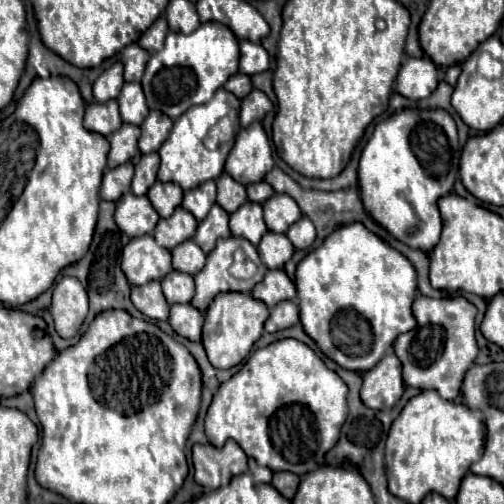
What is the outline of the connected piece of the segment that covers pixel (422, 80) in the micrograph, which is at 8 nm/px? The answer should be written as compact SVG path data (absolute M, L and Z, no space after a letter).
M407 57L399 69L395 89L409 99L423 99L437 87L437 65L425 57Z

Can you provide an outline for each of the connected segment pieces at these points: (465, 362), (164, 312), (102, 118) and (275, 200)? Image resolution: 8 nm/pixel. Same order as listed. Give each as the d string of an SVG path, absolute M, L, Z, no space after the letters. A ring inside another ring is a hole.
M419 295L413 303L417 327L395 339L395 355L403 365L403 381L417 389L435 389L443 399L457 399L465 371L477 357L475 315L477 307L465 297L431 299Z
M151 281L151 283L139 285L139 287L131 287L131 301L147 317L163 319L163 321L169 317L169 303L161 291L159 281Z
M115 99L105 101L105 103L91 103L85 109L85 129L101 133L101 135L111 135L113 131L117 131L123 121L119 115L119 105Z
M275 193L271 199L267 199L263 203L265 209L265 219L267 219L267 227L269 231L279 231L285 233L287 227L291 223L295 223L297 219L301 219L301 211L299 205L295 203L295 199L291 199L289 195L279 195Z

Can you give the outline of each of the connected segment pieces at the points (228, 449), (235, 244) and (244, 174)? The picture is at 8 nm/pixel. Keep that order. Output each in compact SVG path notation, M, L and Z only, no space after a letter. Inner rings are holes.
M229 439L221 449L213 445L193 445L193 467L195 481L207 489L217 489L219 485L227 485L233 475L227 477L229 471L247 471L247 455L245 451Z
M225 237L219 239L217 247L207 255L207 263L205 267L195 275L195 299L191 301L193 307L199 307L199 311L207 309L207 303L211 303L211 299L217 293L223 291L243 291L243 293L251 293L251 287L255 283L259 283L259 279L263 279L267 267L261 263L259 253L255 249L255 245L251 245L247 239L243 237ZM235 249L243 249L243 253L257 265L257 275L253 279L235 279L233 275L229 275L227 267L231 265L231 257Z
M251 123L251 127L237 133L225 163L225 171L233 179L239 179L239 183L249 185L261 181L273 165L273 151L263 125Z

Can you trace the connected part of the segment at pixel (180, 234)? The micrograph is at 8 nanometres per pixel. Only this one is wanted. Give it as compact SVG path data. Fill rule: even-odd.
M177 207L175 213L167 219L159 219L153 237L161 247L173 249L179 243L191 239L197 229L197 219L183 207Z

